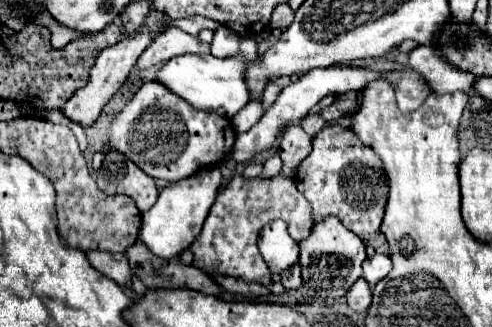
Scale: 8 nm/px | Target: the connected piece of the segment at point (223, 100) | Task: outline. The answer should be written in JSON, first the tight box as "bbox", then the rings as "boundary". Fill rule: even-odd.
{"bbox":[154,39,258,119],"boundary":[[[244,39],[240,45],[240,55],[232,59],[216,59],[212,55],[178,55],[160,65],[154,81],[162,83],[200,111],[212,111],[232,119],[250,99],[250,91],[244,83],[244,63],[256,59],[256,55],[258,45],[254,39]]]}

